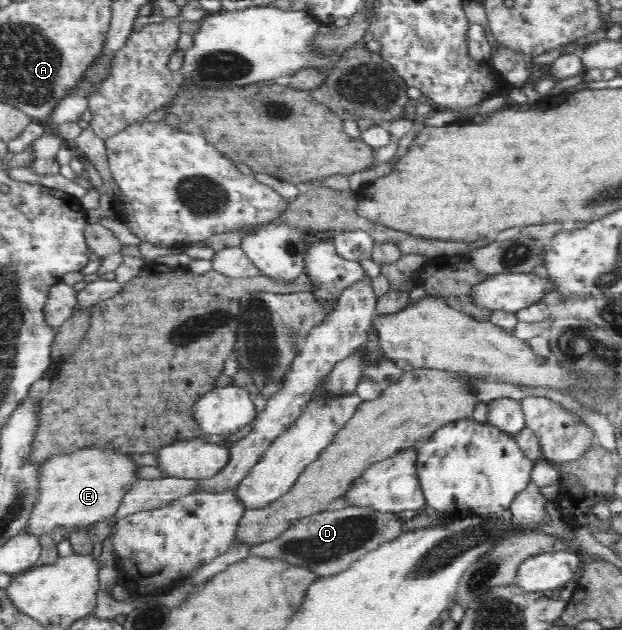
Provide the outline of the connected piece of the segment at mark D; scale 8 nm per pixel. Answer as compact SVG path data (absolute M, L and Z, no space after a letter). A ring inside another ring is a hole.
M365 506L330 508L301 519L279 538L251 549L250 554L262 558L276 558L301 568L310 568L318 576L333 576L347 570L358 558L374 551L382 544L403 534L405 521L396 514L379 512Z

